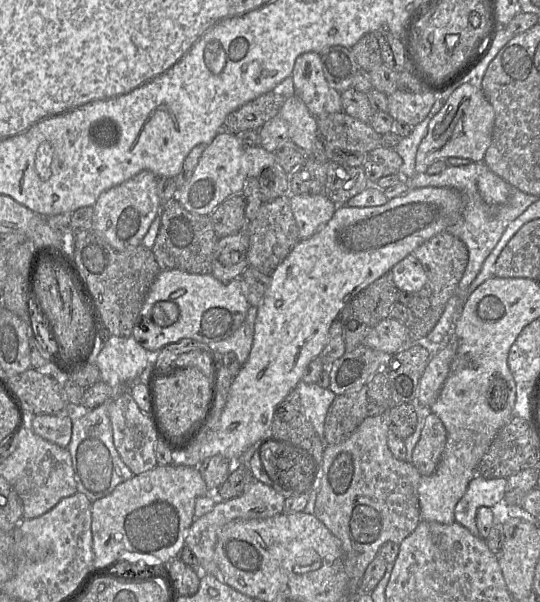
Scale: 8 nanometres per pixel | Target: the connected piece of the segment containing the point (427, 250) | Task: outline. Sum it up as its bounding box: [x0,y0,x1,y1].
[406,231,468,344]

